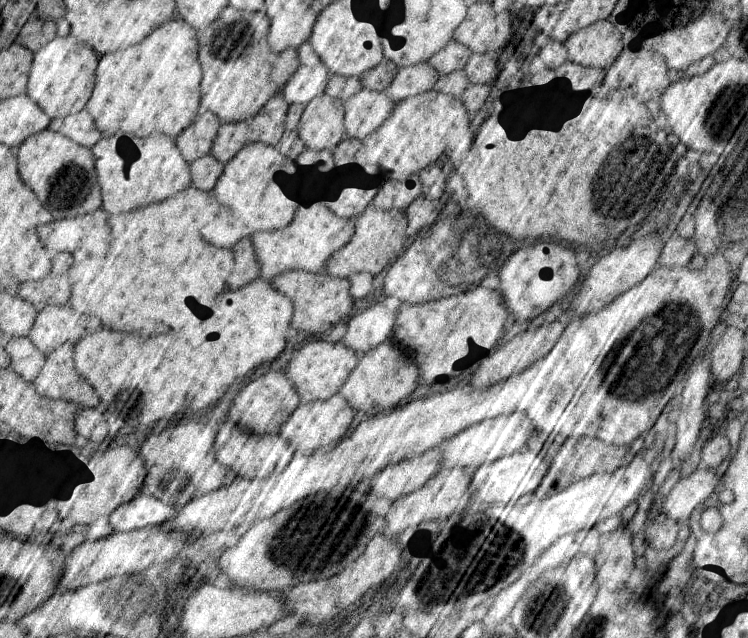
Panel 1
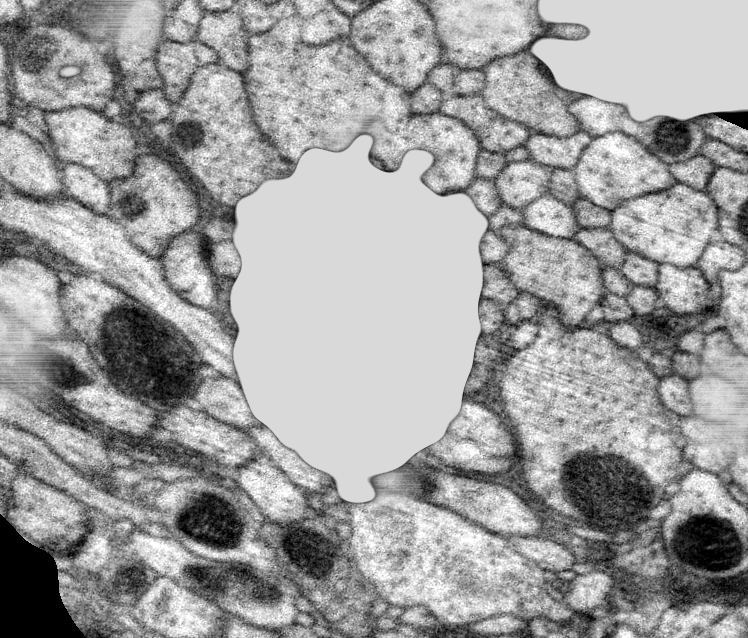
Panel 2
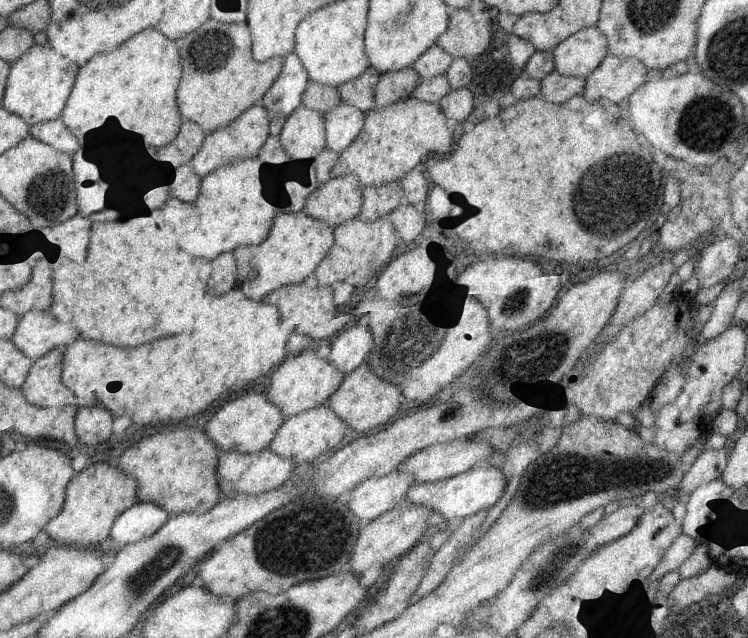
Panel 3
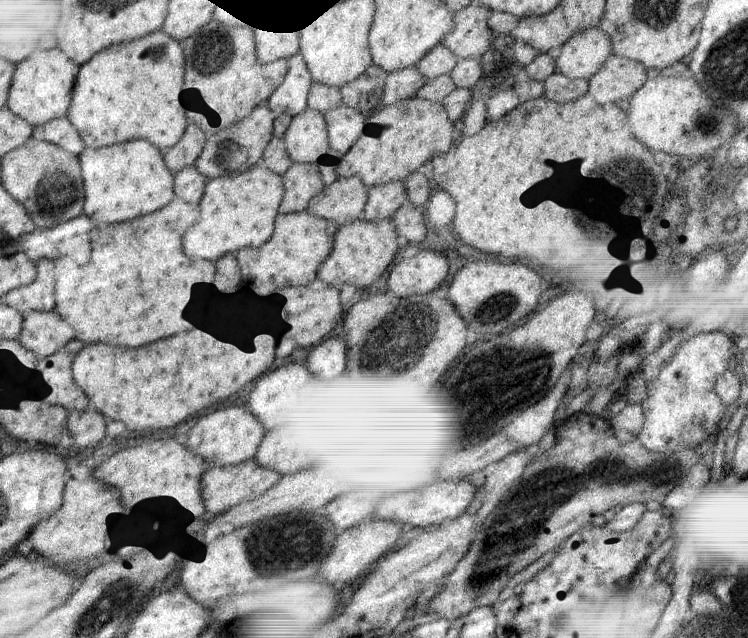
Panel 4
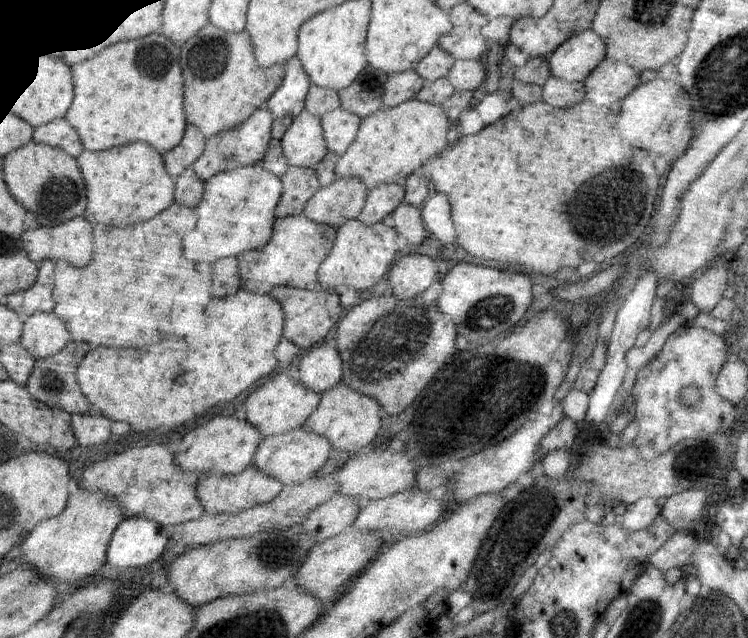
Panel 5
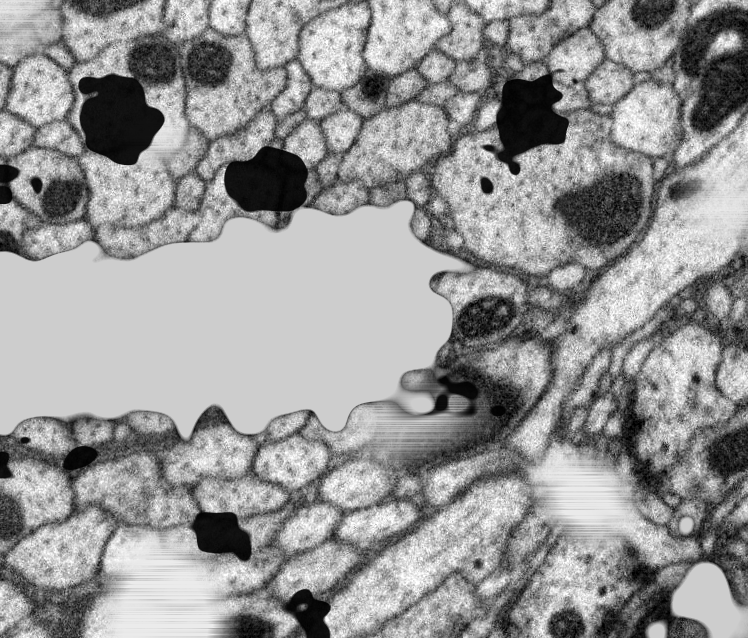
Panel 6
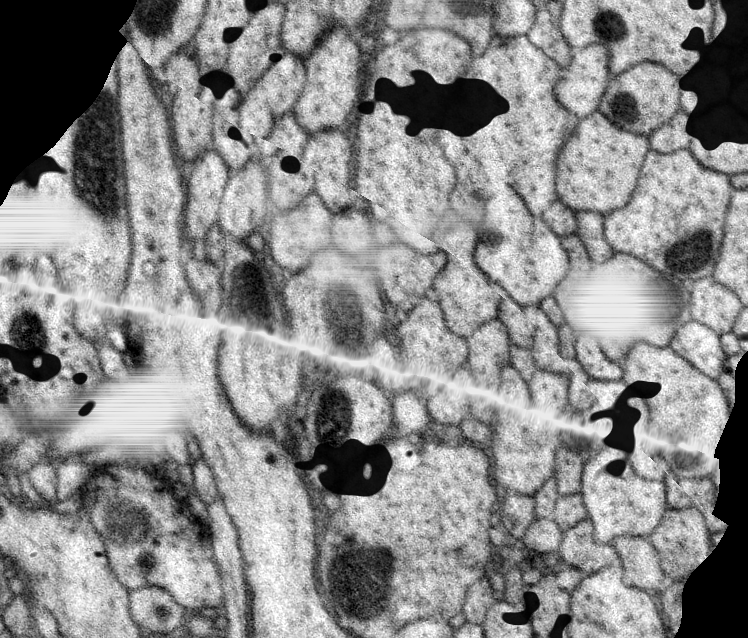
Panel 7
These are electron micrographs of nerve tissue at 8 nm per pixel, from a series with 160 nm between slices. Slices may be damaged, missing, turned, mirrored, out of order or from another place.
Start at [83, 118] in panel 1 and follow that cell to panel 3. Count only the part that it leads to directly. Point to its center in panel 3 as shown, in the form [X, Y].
[55, 133]

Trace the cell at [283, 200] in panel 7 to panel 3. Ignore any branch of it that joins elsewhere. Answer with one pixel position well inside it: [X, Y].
[300, 439]

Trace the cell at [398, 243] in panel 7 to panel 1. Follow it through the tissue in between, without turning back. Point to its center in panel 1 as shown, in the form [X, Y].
[318, 300]

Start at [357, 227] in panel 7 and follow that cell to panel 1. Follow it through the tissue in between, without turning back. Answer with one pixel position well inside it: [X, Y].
[374, 326]

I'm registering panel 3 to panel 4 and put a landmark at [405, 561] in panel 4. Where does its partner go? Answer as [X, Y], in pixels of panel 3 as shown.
[414, 559]

